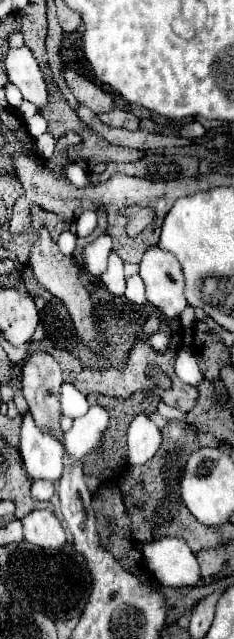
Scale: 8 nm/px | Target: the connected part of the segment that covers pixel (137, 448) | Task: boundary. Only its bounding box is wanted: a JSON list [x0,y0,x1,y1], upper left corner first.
[127,414,161,466]

